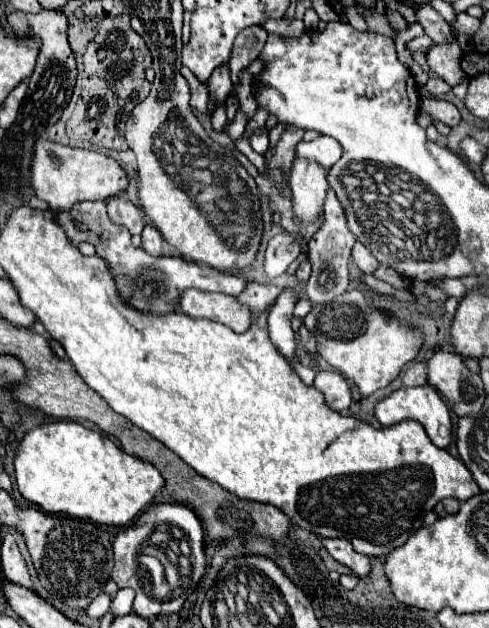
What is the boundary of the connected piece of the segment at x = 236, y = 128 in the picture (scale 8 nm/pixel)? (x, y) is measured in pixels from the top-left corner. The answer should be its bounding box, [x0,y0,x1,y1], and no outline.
[227,111,247,141]

